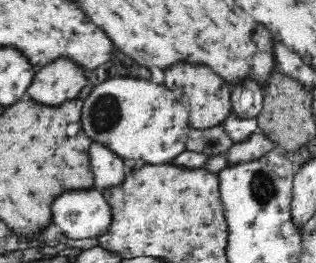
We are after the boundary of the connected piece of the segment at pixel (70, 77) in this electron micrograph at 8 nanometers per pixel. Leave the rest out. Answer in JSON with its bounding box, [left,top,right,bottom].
[26,58,87,108]

